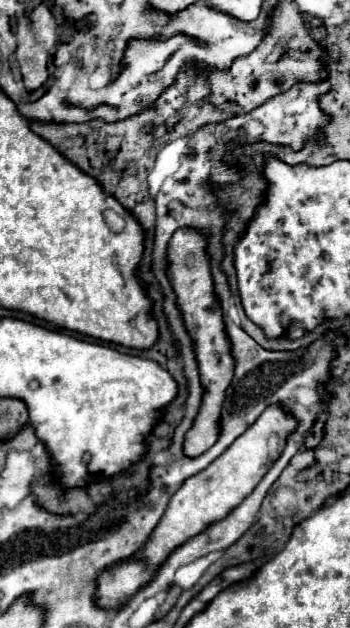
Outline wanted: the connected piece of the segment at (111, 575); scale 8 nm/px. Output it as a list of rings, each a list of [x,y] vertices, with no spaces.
[[[271,404],[265,408],[265,412],[257,418],[253,426],[249,426],[225,452],[219,456],[207,470],[191,476],[185,480],[185,484],[175,492],[175,496],[169,502],[167,512],[163,514],[159,526],[151,534],[149,542],[131,558],[125,560],[109,570],[105,570],[99,576],[99,606],[103,608],[119,608],[129,596],[133,596],[143,584],[151,580],[157,566],[165,562],[167,554],[175,550],[179,544],[189,540],[191,536],[203,532],[209,524],[215,520],[221,520],[233,510],[239,502],[243,502],[245,496],[251,494],[251,490],[261,482],[265,472],[275,464],[277,456],[285,450],[287,438],[297,430],[299,420],[283,406],[283,404]]]

